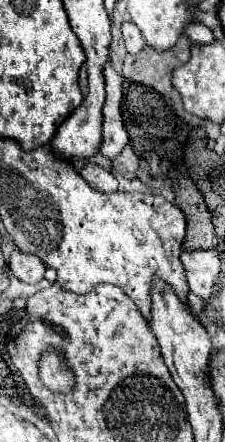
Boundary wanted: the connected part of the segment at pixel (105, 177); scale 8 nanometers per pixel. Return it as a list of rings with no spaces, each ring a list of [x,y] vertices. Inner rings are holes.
[[[86,164],[82,168],[82,178],[98,192],[116,192],[118,190],[118,180],[104,168],[100,168],[98,164]]]

